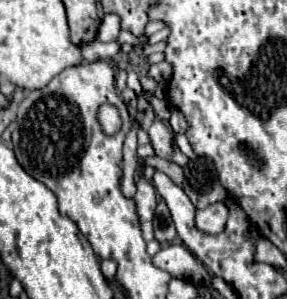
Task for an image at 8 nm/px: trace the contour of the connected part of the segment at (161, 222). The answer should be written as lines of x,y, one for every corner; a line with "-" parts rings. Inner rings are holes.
159,199
159,203
157,203
153,227
155,227
155,239
157,239
159,243
167,245
167,243
173,243
173,241
177,239
175,225
173,225
173,221
171,221
169,209
167,209
167,205
165,205
163,199

